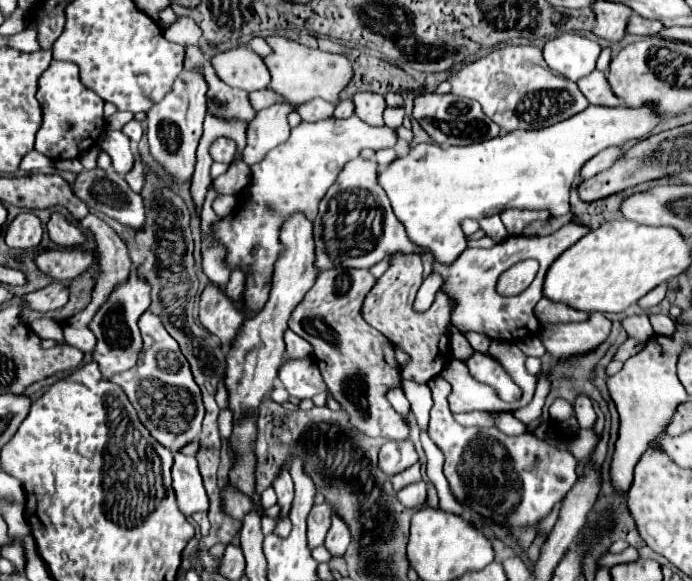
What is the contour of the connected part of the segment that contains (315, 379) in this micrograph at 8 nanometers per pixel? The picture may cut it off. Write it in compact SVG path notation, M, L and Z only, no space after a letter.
M308 357L306 359L284 359L282 367L278 369L278 379L286 387L286 391L298 399L314 397L316 393L326 389L322 375L316 369L316 363Z

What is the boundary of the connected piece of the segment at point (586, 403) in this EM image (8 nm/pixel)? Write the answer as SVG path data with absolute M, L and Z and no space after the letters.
M578 397L574 401L574 415L578 419L580 429L592 429L596 423L596 413L594 413L592 401L588 397Z

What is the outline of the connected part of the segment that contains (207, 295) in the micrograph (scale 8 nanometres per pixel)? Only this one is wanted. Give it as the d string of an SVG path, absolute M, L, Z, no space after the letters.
M210 285L200 299L200 323L214 333L224 347L230 347L240 331L244 317L232 305L232 301L224 295L222 289Z

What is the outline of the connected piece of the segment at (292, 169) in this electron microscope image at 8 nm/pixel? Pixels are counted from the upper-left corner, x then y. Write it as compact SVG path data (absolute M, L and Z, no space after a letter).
M356 115L348 119L328 117L316 123L302 121L292 129L286 143L272 149L260 163L252 165L252 179L238 195L236 211L212 225L212 237L226 247L226 265L230 271L240 269L246 277L244 301L252 311L260 311L272 289L272 273L276 259L284 253L280 229L292 213L304 213L312 221L320 205L320 197L336 181L342 167L360 155L362 149L386 149L396 145L396 133L384 127L370 127Z

